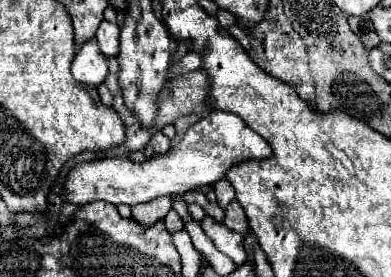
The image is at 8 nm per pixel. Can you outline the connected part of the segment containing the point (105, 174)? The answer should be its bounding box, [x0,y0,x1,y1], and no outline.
[64,109,272,205]

